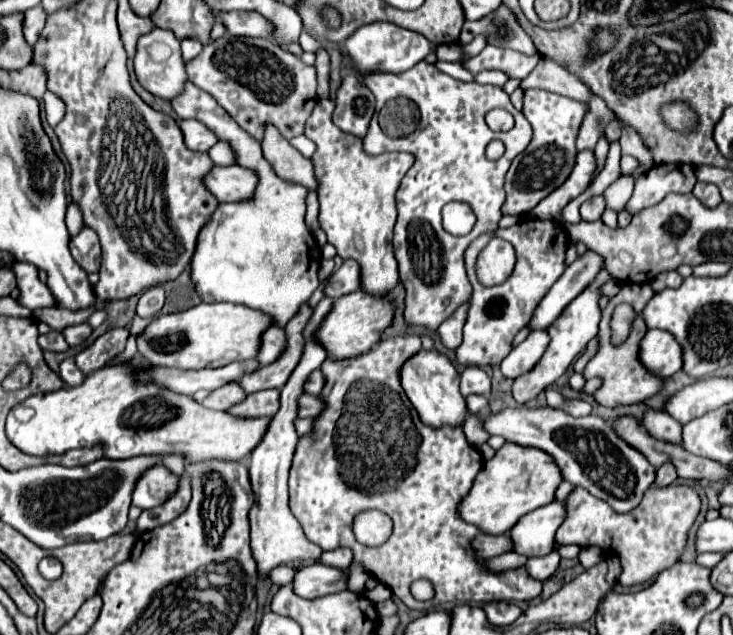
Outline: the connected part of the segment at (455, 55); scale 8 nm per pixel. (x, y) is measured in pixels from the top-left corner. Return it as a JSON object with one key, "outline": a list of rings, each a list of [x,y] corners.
{"outline":[[[456,43],[454,45],[438,45],[436,47],[436,57],[440,61],[460,61],[462,51],[460,51],[460,47]]]}

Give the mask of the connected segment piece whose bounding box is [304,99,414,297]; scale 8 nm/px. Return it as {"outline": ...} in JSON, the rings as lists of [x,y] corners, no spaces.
{"outline":[[[320,99],[304,125],[304,135],[316,143],[310,161],[318,179],[318,221],[328,235],[328,243],[338,249],[338,255],[354,259],[360,265],[360,291],[386,297],[398,285],[398,265],[392,251],[392,231],[396,223],[394,195],[402,177],[414,165],[414,157],[410,153],[366,155],[362,151],[362,139],[336,129],[332,113],[334,101]]]}

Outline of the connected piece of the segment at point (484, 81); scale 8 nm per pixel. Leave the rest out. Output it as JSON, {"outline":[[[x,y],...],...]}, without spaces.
{"outline":[[[480,71],[476,73],[476,83],[480,85],[504,85],[508,81],[508,77],[502,71]]]}

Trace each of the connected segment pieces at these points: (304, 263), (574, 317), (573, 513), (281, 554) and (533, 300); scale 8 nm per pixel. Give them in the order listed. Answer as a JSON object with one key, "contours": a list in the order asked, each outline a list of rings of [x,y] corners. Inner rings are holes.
{"contours":[[[[186,83],[184,93],[172,101],[174,111],[182,119],[196,119],[216,133],[218,141],[226,141],[240,167],[252,169],[258,177],[256,193],[248,201],[220,203],[208,225],[200,229],[196,253],[190,261],[190,279],[204,303],[234,303],[252,307],[272,317],[272,323],[286,327],[298,313],[300,305],[310,299],[318,287],[320,247],[304,223],[306,193],[302,185],[280,179],[262,155],[260,143],[248,137],[208,93]]],[[[606,269],[598,275],[598,279],[584,291],[580,293],[566,309],[564,313],[548,327],[548,333],[550,333],[550,343],[548,343],[548,349],[544,351],[544,357],[540,357],[540,361],[536,363],[536,369],[520,375],[514,379],[514,399],[516,403],[526,403],[528,399],[534,399],[538,393],[542,393],[550,383],[554,383],[566,369],[568,365],[572,363],[572,359],[576,359],[588,345],[590,339],[596,337],[598,333],[598,323],[600,323],[600,309],[598,309],[598,287],[602,283],[606,283],[610,279],[610,275],[606,273]]],[[[668,485],[662,489],[648,489],[642,503],[630,513],[616,513],[606,501],[592,497],[584,487],[574,487],[564,501],[566,519],[556,531],[558,543],[598,545],[606,555],[616,553],[622,563],[620,585],[638,585],[672,567],[686,545],[688,529],[700,511],[700,499],[694,489],[686,485]]],[[[324,297],[312,315],[312,321],[308,323],[304,337],[306,337],[306,347],[304,347],[304,355],[300,359],[300,363],[296,365],[296,369],[292,371],[288,383],[284,385],[284,389],[280,391],[280,409],[278,413],[270,419],[268,429],[260,441],[260,445],[256,445],[256,449],[250,455],[250,485],[252,485],[252,493],[254,493],[254,507],[250,509],[250,537],[252,537],[252,553],[254,559],[258,563],[258,571],[262,577],[266,577],[274,567],[288,563],[288,561],[318,561],[322,555],[322,549],[314,543],[310,543],[304,537],[304,531],[298,523],[298,519],[290,513],[288,507],[288,471],[292,467],[292,457],[294,457],[294,449],[298,443],[298,433],[294,429],[294,419],[296,419],[296,399],[302,395],[302,385],[308,379],[308,375],[314,369],[320,369],[320,365],[326,359],[326,351],[316,345],[314,341],[314,331],[318,329],[318,325],[322,323],[322,319],[326,317],[326,313],[332,307],[330,297]]],[[[522,219],[516,225],[508,229],[498,229],[494,237],[502,237],[510,241],[516,249],[518,261],[502,285],[494,287],[484,287],[476,279],[476,257],[478,253],[488,245],[492,239],[492,233],[480,235],[472,245],[468,245],[464,253],[464,263],[466,263],[466,273],[468,279],[474,287],[470,308],[463,327],[463,340],[456,349],[456,360],[460,365],[498,365],[510,351],[512,351],[512,341],[518,335],[518,331],[528,323],[528,317],[532,317],[536,305],[542,301],[542,297],[550,291],[550,287],[556,283],[556,279],[564,273],[564,257],[566,257],[566,247],[568,247],[568,237],[564,229],[556,221],[540,221],[540,219]]]]}

